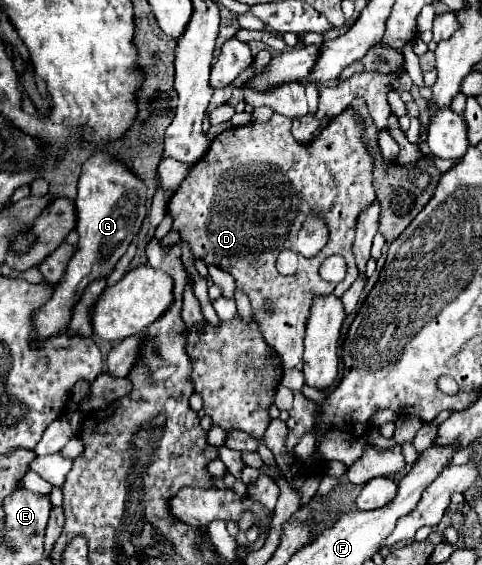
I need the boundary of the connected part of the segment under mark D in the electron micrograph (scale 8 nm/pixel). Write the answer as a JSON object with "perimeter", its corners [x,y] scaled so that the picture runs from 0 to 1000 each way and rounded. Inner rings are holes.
{"perimeter":[[[720,193],[699,204],[699,211],[683,218],[666,242],[649,250],[649,257],[616,253],[604,239],[604,214],[575,200],[550,218],[517,218],[508,225],[471,228],[438,250],[429,274],[409,285],[396,310],[380,317],[380,324],[346,359],[346,373],[363,388],[359,405],[376,409],[376,430],[396,434],[405,458],[417,455],[429,469],[450,465],[483,487],[492,512],[517,522],[525,558],[550,593],[550,604],[583,632],[587,653],[612,653],[616,642],[624,642],[629,635],[629,596],[649,529],[666,522],[712,526],[712,519],[741,494],[741,469],[728,444],[737,423],[737,398],[749,373],[778,356],[774,288],[749,242],[753,218],[745,214],[737,193]],[[645,373],[658,373],[678,391],[683,430],[658,455],[624,458],[629,469],[620,469],[620,480],[612,487],[583,487],[571,476],[571,458],[587,441],[608,437],[608,427],[616,423],[616,405],[645,381]],[[687,451],[712,451],[720,462],[720,490],[707,501],[683,501],[662,490],[666,465]],[[554,536],[566,540],[562,554],[550,550]]]}

